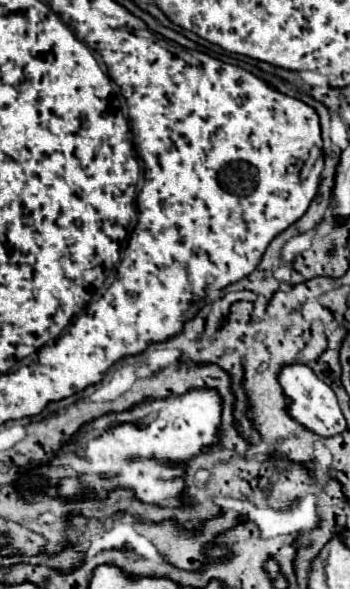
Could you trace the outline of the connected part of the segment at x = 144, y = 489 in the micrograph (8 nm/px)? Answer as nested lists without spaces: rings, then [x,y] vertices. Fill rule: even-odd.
[[[191,390],[177,398],[139,404],[129,412],[105,414],[89,422],[63,452],[35,472],[57,484],[49,490],[51,494],[73,496],[85,490],[103,498],[107,490],[125,486],[133,488],[143,502],[175,506],[183,486],[183,468],[173,464],[183,464],[187,458],[197,456],[203,444],[217,440],[219,416],[221,400],[215,390]],[[165,460],[173,464],[165,464]]]

